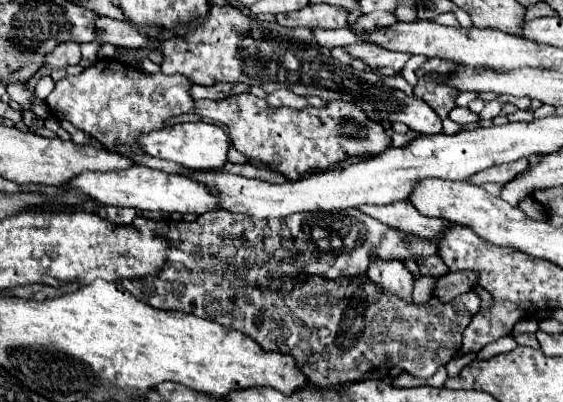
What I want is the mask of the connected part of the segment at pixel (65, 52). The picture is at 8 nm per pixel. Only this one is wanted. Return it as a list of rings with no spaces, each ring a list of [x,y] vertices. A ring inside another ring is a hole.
[[[60,43],[46,57],[46,65],[52,65],[56,69],[64,65],[78,65],[78,63],[80,63],[80,43]]]

